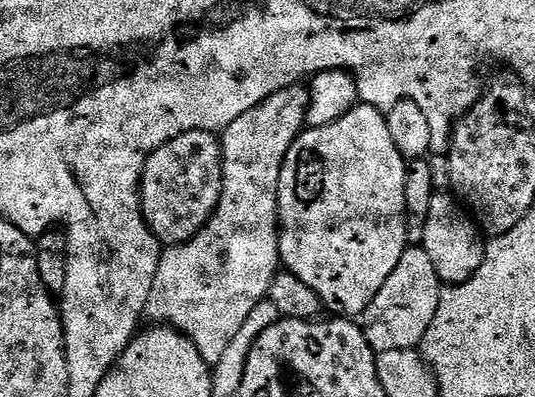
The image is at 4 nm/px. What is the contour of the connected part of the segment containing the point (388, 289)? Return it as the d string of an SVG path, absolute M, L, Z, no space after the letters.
M408 247L404 255L400 255L400 263L396 263L392 275L384 279L384 287L376 291L376 299L368 303L366 312L360 317L364 335L375 354L418 349L428 327L432 327L432 319L436 319L436 307L440 307L443 288L444 283L436 275L436 266L432 264L428 251L421 247Z

